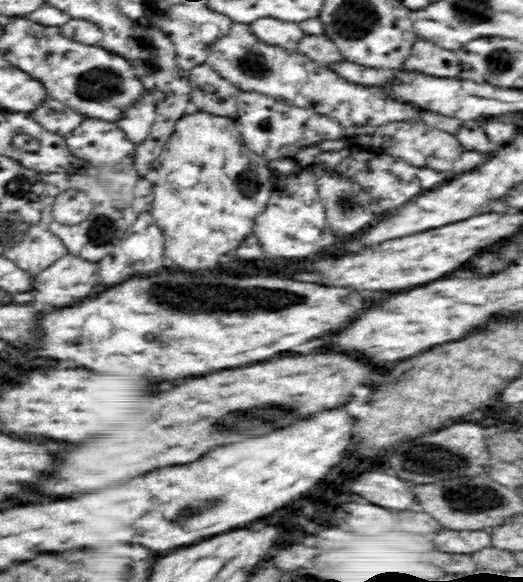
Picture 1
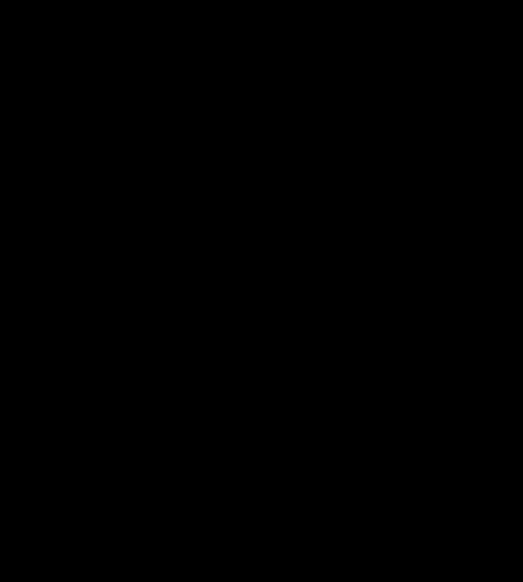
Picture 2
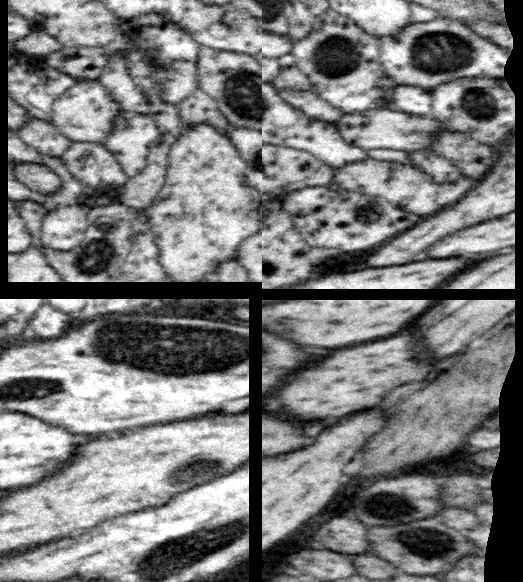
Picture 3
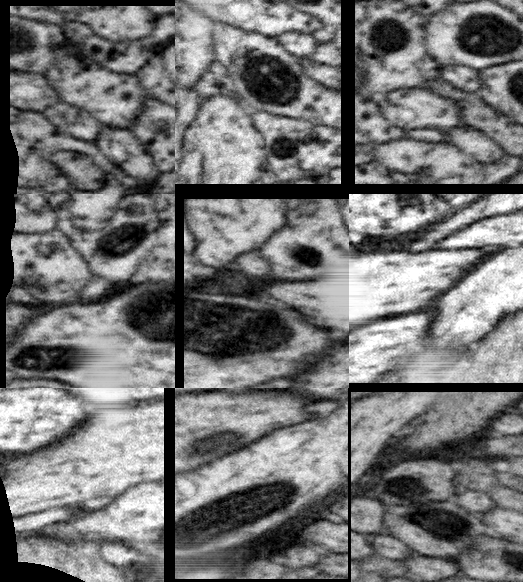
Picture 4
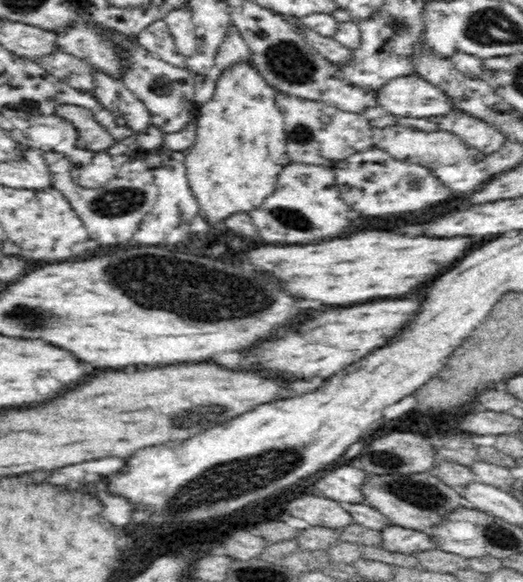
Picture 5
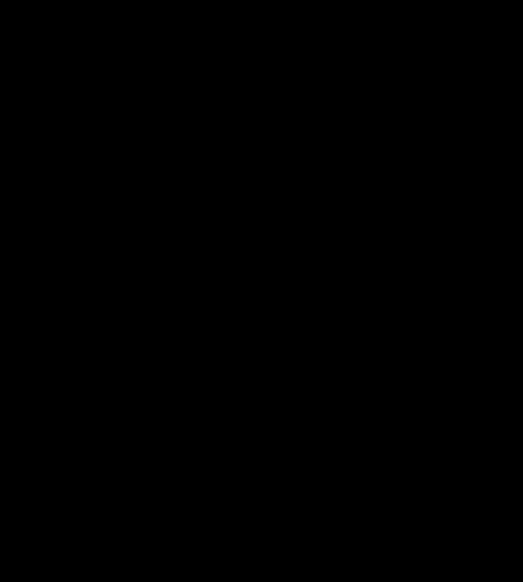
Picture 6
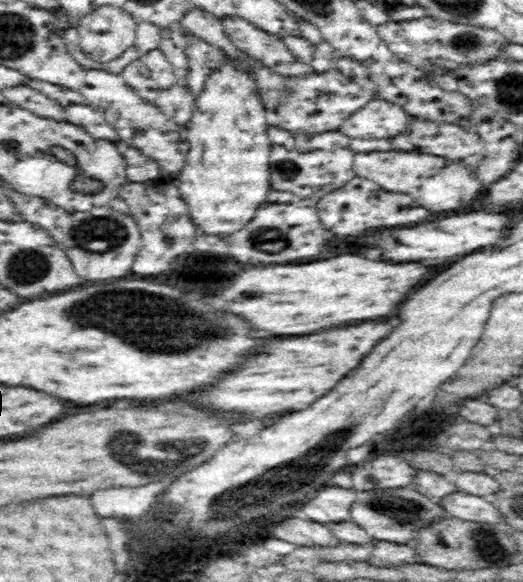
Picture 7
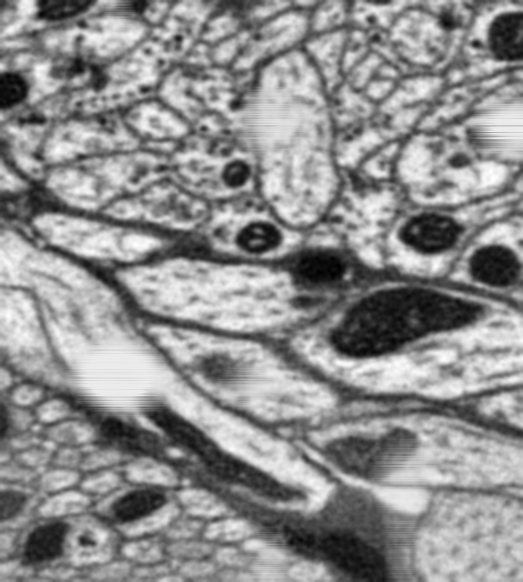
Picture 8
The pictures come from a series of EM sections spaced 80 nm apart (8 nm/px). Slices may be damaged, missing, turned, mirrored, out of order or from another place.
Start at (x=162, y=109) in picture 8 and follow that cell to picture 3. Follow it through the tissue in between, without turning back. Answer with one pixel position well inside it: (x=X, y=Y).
(x=386, y=129)

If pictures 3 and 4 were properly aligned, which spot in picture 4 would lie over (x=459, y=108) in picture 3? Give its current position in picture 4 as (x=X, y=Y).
(x=511, y=92)

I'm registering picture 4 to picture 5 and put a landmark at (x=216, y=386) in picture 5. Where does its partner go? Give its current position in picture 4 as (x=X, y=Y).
(x=217, y=414)

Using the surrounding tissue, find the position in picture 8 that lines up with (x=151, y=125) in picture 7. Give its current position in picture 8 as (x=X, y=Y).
(x=371, y=125)

